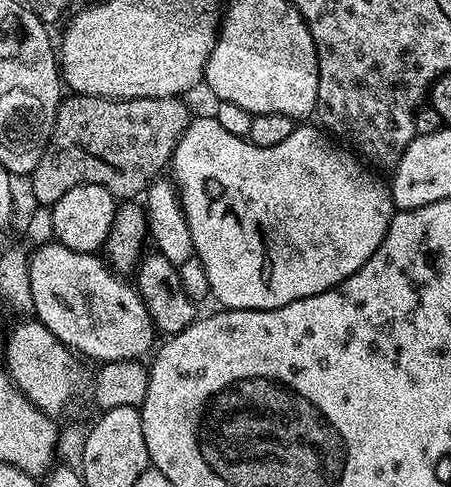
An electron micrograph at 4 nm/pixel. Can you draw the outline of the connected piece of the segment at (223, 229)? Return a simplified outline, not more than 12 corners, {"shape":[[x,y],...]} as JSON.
{"shape":[[190,118],[171,179],[212,298],[350,279],[395,208],[315,128]]}

